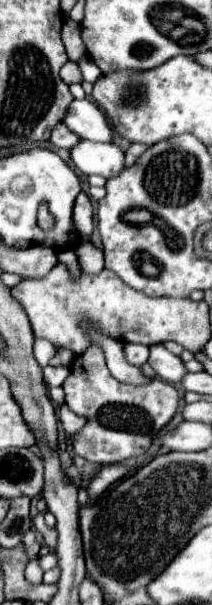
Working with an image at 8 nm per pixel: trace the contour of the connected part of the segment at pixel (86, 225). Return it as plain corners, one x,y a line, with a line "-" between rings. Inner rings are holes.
80,192
78,198
76,198
76,204
74,204
74,224
78,226
78,232
82,236
90,236
92,234
92,202
90,202
90,196

